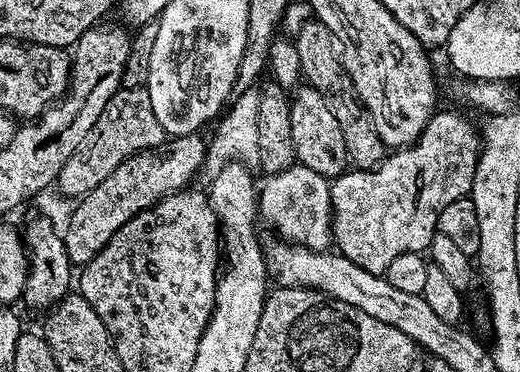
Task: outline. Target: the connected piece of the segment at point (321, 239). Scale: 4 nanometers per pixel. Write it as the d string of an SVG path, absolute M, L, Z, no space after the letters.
M295 163L288 170L269 177L261 185L258 210L263 221L267 220L278 231L281 239L311 248L313 252L329 249L334 234L334 211L330 197L331 181L325 176Z

